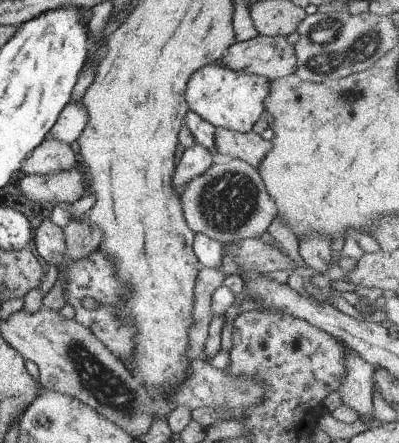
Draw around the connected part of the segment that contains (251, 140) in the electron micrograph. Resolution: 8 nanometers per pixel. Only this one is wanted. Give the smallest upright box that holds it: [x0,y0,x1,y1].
[214,128,272,168]

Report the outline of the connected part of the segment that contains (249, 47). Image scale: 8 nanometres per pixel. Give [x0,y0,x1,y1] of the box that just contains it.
[219,35,295,81]

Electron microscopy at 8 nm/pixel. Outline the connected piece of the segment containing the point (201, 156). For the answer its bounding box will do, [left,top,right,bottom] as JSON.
[172,144,212,199]

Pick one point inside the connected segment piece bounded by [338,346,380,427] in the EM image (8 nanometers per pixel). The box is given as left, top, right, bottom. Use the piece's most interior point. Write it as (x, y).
(356, 390)

